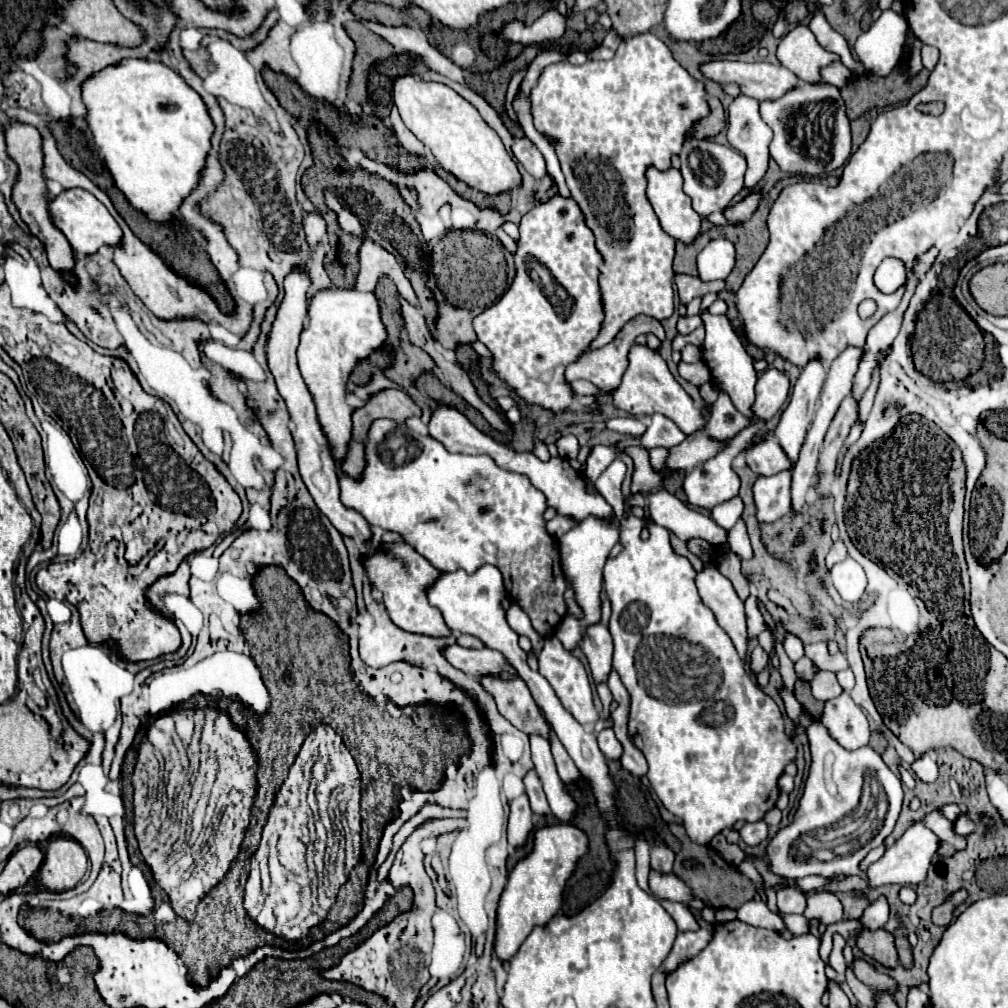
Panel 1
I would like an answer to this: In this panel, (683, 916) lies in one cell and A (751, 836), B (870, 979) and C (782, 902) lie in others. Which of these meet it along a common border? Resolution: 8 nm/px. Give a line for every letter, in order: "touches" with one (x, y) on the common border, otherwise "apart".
A: apart
B: apart
C: apart

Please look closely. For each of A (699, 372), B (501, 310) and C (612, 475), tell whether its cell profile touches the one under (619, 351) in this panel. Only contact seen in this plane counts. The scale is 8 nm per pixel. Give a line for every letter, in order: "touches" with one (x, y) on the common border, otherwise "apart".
A: apart
B: touches (572, 363)
C: apart

